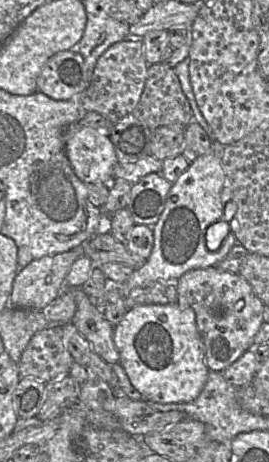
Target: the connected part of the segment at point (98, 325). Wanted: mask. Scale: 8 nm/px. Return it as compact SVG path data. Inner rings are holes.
M82 288L67 290L72 291L77 305L72 323L104 361L111 365L118 363L120 355L113 340L114 326Z

